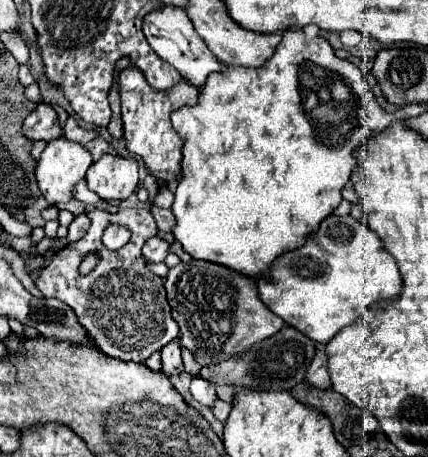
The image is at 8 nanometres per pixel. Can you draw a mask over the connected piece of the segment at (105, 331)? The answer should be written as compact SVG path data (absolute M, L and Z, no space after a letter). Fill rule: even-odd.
M91 208L87 210L87 216L91 218L87 234L79 242L67 244L59 250L51 264L39 272L35 284L45 298L57 298L75 310L79 322L95 340L97 350L111 358L145 362L153 352L159 352L165 344L179 336L179 326L171 318L163 280L149 270L149 262L141 254L141 246L147 238L157 234L155 218L149 208L129 208L115 214ZM111 224L125 226L131 232L131 240L117 252L107 250L101 240L105 228ZM87 252L97 252L101 260L91 274L79 276L77 268Z

